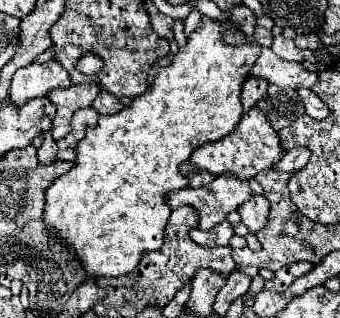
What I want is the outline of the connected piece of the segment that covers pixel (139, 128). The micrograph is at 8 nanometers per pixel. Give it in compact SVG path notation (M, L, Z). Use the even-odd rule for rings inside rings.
M202 19L198 29L188 37L186 47L172 55L170 61L164 63L162 59L162 63L156 63L156 75L148 85L150 93L132 99L128 107L114 115L100 117L98 127L86 129L84 139L76 145L72 171L60 175L46 189L42 221L52 229L48 229L52 249L56 249L56 253L68 249L80 261L90 279L128 275L136 269L144 251L156 251L162 247L164 227L170 217L170 207L164 203L164 195L188 187L178 165L188 161L196 147L226 137L240 121L240 87L256 63L260 47L256 43L228 47L220 39L224 29L226 27L216 21Z

